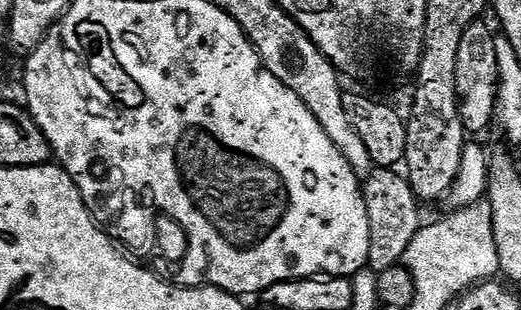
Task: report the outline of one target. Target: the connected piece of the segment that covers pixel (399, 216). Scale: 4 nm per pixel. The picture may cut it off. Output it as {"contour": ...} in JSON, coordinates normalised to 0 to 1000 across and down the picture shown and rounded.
{"contour":[[[720,539],[699,581],[695,613],[702,648],[702,687],[708,694],[710,784],[706,865],[718,884],[735,881],[764,852],[781,816],[785,784],[793,777],[812,729],[806,652],[791,613],[787,581],[766,565],[750,539]]]}

